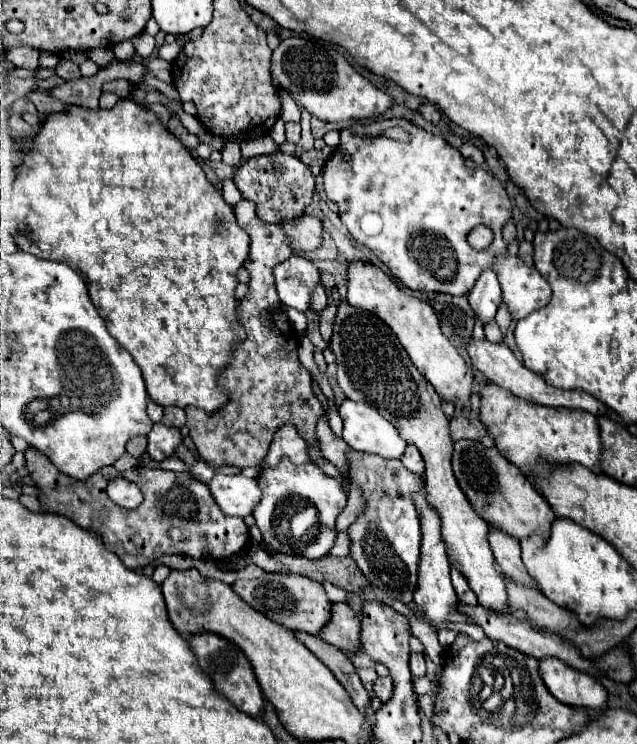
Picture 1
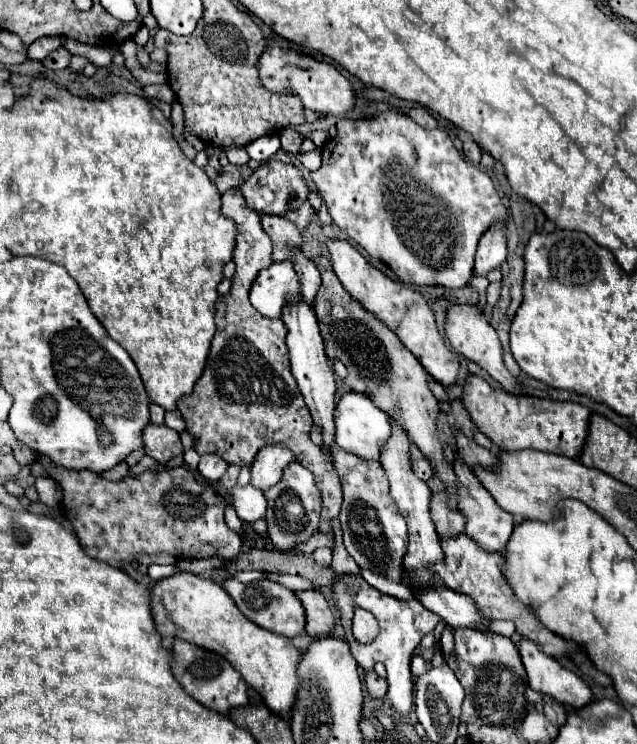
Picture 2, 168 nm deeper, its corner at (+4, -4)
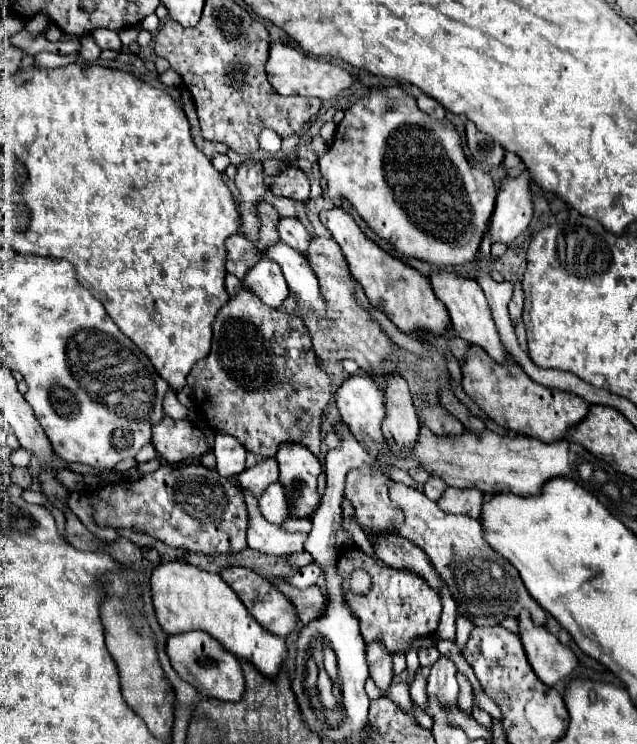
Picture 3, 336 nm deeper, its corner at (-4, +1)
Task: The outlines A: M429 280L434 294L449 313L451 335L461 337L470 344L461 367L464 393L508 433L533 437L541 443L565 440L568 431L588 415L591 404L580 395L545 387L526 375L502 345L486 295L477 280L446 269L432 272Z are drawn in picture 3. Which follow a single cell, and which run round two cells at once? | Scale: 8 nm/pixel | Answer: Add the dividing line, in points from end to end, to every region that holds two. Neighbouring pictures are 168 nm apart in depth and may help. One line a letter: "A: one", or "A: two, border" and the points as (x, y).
A: two, border (470, 345), (476, 344), (500, 364), (503, 362), (506, 353)

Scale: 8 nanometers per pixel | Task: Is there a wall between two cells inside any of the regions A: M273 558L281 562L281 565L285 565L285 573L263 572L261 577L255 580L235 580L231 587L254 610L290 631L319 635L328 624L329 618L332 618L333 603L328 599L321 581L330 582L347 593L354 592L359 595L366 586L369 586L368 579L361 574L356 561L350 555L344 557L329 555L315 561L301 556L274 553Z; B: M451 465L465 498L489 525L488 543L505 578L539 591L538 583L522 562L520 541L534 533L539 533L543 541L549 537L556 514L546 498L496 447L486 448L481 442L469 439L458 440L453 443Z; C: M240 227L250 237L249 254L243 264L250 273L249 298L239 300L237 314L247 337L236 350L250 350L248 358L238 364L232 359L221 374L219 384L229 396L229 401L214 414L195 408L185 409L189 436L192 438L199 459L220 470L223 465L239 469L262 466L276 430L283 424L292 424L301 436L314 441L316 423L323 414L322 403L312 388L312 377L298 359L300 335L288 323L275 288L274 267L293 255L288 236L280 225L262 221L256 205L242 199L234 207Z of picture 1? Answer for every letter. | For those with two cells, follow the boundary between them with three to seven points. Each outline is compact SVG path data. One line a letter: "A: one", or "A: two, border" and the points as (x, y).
A: two, border (286, 572), (304, 575), (320, 581)
B: two, border (489, 527), (497, 528), (519, 541)
C: one

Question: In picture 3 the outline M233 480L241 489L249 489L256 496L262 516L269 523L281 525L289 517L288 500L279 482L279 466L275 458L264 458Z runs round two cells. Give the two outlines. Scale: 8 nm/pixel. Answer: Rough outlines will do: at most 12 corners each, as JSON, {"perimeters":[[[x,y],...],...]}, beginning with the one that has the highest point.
{"perimeters":[[[264,458],[234,477],[241,489],[253,496],[279,482],[275,458]],[[280,482],[257,498],[262,516],[281,525],[289,505]]]}

